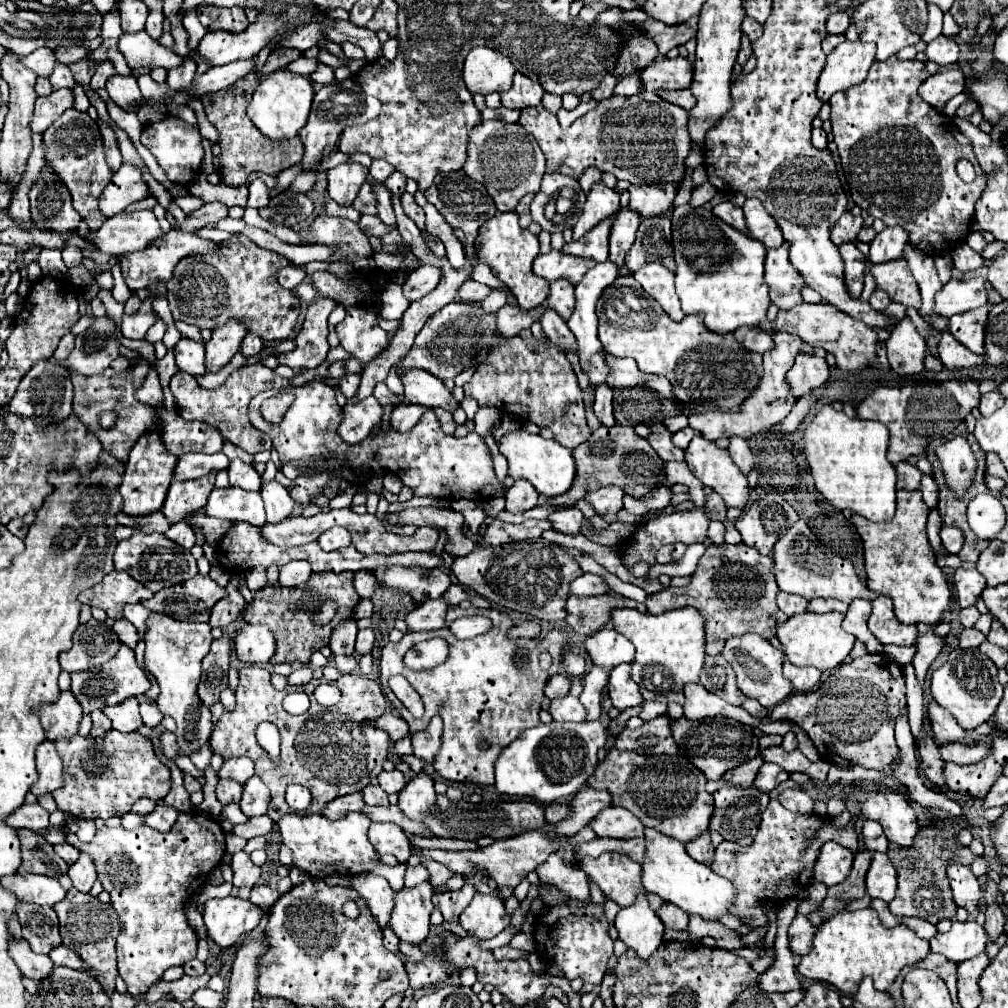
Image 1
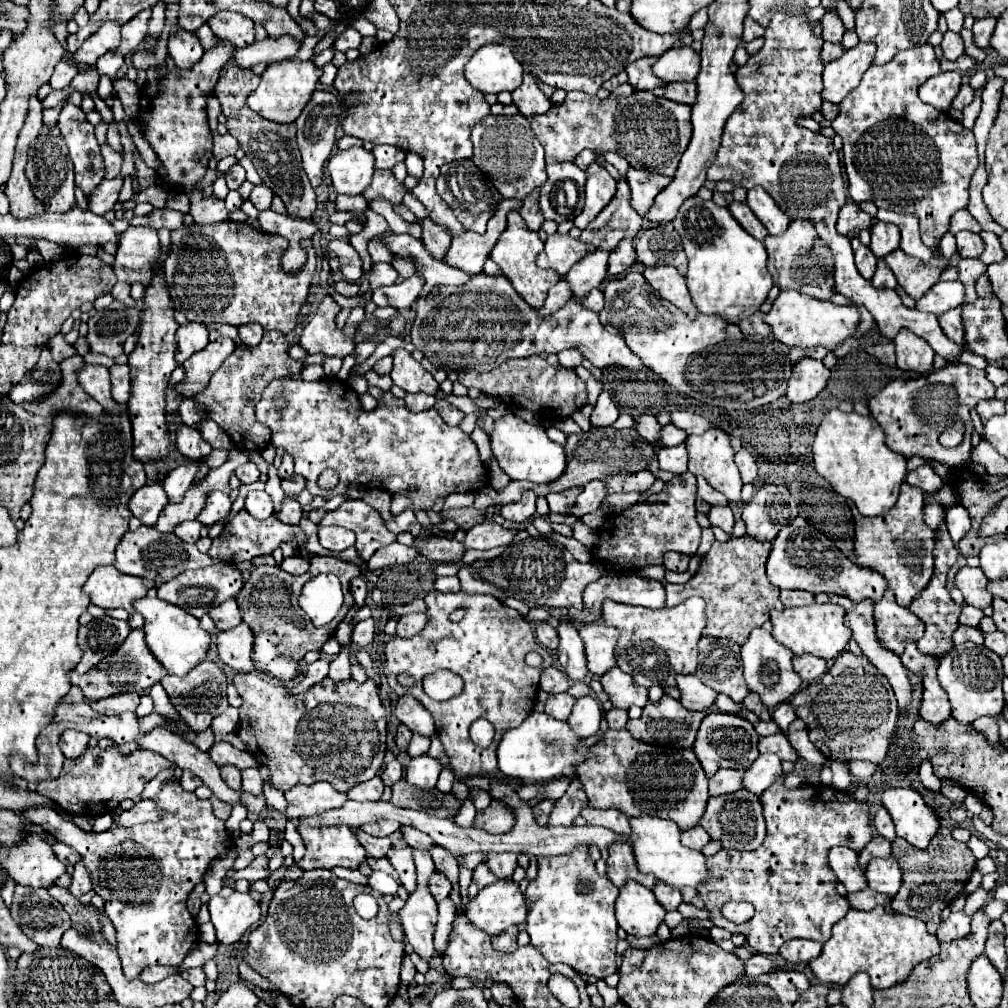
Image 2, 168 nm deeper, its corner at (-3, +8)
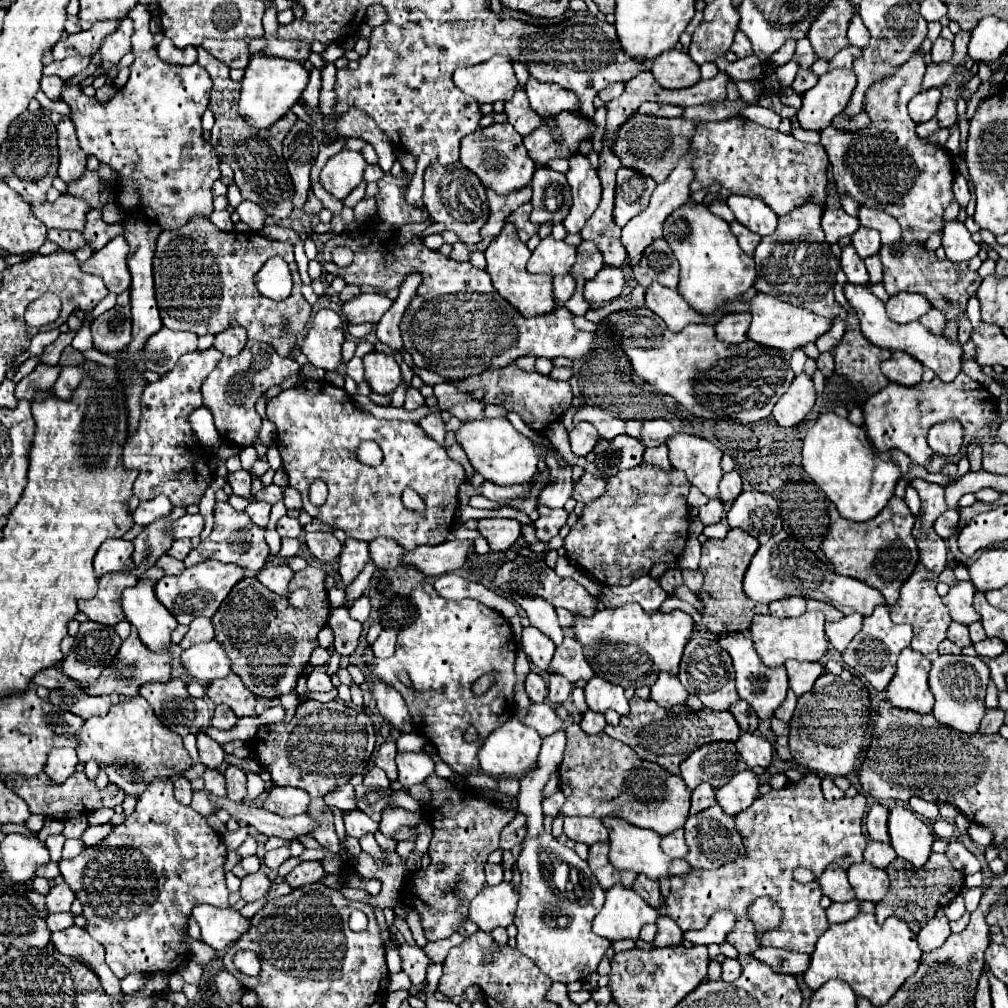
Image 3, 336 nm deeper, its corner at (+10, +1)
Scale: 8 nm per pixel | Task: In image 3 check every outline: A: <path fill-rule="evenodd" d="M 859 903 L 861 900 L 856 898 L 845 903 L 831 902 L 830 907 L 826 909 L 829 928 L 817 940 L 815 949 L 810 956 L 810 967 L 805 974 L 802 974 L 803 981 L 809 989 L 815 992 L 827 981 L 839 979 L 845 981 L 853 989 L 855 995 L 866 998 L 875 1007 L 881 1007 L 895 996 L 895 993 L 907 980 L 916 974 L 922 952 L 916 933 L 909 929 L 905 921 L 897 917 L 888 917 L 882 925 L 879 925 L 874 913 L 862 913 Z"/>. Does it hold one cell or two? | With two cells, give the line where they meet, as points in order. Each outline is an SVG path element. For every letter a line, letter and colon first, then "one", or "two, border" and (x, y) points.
A: two, border (861, 912), (843, 922), (832, 922), (830, 924)

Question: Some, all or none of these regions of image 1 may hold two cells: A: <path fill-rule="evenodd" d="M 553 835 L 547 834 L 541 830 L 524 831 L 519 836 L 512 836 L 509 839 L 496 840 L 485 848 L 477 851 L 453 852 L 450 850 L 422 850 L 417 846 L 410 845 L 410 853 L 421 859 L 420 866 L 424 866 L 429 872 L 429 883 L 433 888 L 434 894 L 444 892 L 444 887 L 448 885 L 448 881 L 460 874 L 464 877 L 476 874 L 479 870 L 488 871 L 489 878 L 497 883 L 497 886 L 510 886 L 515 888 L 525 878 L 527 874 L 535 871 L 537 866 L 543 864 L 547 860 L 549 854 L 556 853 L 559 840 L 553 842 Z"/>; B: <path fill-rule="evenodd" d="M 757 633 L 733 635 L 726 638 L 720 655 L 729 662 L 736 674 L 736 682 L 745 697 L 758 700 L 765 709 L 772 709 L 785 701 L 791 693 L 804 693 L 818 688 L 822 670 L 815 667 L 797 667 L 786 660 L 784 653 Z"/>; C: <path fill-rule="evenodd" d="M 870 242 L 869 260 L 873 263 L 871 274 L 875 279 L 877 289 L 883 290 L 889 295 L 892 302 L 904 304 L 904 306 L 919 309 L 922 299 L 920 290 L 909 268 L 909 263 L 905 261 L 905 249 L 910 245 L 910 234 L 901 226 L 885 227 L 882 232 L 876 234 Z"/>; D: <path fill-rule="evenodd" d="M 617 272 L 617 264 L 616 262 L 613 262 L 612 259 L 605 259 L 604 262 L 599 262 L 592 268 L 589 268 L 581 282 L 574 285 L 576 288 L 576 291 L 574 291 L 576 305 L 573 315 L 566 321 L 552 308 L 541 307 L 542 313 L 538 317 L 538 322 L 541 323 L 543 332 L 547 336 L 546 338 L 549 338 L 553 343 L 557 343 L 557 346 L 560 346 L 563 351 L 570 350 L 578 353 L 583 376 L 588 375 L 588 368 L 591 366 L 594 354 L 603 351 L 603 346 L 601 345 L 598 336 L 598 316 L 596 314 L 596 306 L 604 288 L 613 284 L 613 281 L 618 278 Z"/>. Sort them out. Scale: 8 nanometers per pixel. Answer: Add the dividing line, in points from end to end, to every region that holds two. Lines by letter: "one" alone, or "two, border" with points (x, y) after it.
A: two, border (427, 851), (426, 853), (436, 861), (445, 863), (457, 873)
B: two, border (785, 658), (782, 661), (781, 672), (795, 691)
C: two, border (904, 257), (888, 261), (873, 264)
D: two, border (566, 320), (566, 325), (575, 339), (577, 351)

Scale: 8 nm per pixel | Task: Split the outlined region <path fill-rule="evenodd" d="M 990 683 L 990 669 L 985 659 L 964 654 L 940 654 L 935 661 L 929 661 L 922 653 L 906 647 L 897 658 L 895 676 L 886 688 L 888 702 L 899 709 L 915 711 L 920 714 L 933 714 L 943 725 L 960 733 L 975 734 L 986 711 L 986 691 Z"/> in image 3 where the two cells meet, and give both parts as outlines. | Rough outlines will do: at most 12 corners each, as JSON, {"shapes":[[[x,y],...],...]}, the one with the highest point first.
{"shapes":[[[906,647],[886,688],[899,709],[932,714],[932,662]],[[940,654],[932,714],[975,734],[986,711],[985,659]]]}

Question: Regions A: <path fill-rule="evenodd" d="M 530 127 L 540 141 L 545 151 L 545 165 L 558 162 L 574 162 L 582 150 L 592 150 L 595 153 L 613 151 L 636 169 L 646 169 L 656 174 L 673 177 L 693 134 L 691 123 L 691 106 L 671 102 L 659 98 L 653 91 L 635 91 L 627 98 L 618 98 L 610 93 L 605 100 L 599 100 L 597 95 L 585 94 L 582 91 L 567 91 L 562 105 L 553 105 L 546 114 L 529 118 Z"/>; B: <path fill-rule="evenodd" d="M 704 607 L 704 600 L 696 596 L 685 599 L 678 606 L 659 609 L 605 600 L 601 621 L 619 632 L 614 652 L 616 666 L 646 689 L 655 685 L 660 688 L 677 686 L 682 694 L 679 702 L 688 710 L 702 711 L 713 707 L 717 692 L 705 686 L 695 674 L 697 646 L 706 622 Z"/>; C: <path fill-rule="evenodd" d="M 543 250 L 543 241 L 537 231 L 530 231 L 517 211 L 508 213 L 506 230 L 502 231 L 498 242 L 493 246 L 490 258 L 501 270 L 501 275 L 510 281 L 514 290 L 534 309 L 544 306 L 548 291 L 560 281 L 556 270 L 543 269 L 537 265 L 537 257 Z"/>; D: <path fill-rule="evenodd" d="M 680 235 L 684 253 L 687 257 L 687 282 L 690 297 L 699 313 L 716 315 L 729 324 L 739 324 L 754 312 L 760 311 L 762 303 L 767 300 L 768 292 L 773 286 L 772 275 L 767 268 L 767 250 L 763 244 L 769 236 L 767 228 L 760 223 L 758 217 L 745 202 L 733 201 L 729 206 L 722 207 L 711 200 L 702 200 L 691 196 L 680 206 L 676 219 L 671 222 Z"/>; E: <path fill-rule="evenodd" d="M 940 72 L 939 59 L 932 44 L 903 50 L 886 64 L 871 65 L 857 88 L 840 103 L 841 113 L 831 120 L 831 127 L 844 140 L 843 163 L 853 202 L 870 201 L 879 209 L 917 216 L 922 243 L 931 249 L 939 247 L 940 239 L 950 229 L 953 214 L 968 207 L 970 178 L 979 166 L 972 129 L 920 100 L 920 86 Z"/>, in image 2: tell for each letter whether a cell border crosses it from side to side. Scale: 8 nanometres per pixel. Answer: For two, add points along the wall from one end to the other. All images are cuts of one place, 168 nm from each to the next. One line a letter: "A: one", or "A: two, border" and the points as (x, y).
A: one
B: two, border (694, 674), (678, 673), (675, 676), (677, 685)
C: one
D: two, border (727, 206), (731, 215), (753, 237), (762, 242)
E: one

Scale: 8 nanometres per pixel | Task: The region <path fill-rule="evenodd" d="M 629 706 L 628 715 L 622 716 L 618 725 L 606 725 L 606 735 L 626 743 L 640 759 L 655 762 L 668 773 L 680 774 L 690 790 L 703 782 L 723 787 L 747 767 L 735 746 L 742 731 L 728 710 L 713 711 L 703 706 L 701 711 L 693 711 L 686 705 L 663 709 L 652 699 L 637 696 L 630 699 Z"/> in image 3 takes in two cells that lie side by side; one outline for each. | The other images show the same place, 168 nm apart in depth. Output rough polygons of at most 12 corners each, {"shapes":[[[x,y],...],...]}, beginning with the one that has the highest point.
{"shapes":[[[630,699],[606,725],[640,759],[671,774],[703,744],[737,742],[728,710],[663,709]],[[712,741],[680,763],[690,790],[719,788],[746,767],[735,742]]]}

